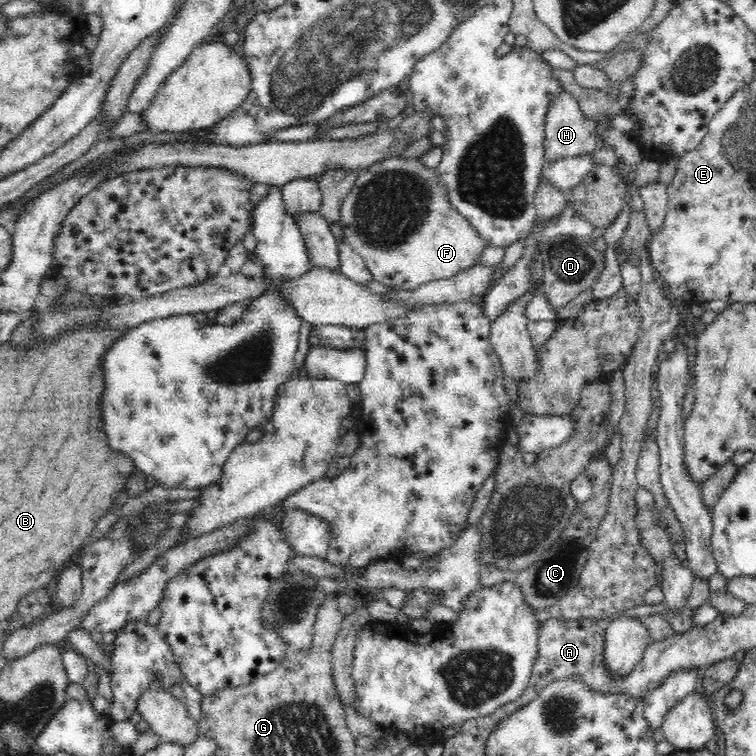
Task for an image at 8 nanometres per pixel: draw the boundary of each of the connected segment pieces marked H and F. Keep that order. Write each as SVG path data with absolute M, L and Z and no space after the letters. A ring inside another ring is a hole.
M562 90L560 94L556 94L556 98L552 98L545 120L544 148L546 158L550 163L568 156L593 153L602 146L602 142L596 136L596 121L591 121L582 113L578 101L570 92Z
M392 157L371 171L359 171L350 194L342 200L339 224L343 228L344 239L364 259L374 279L403 290L415 290L433 281L452 278L476 265L482 252L488 248L478 230L449 201L448 187L440 181L438 171L427 168L416 157Z

